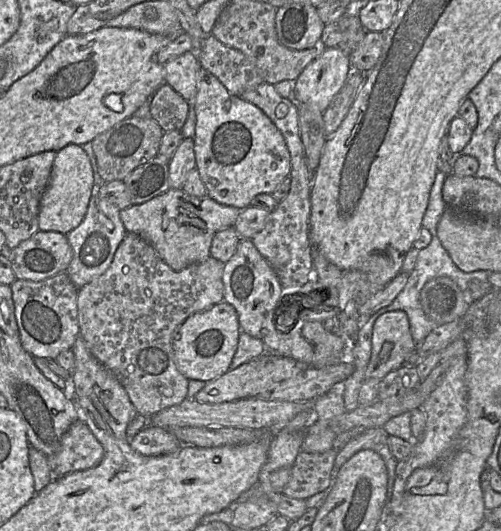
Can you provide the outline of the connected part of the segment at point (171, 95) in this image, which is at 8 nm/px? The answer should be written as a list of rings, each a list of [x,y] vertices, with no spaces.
[[[163,84],[155,92],[150,104],[151,117],[165,133],[181,131],[188,111],[188,102],[168,84]]]

